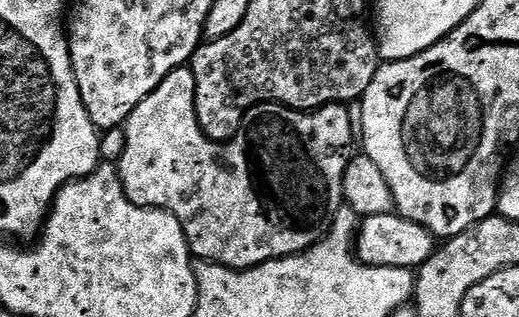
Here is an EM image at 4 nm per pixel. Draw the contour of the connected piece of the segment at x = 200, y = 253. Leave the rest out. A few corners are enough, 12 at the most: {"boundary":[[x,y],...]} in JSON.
{"boundary":[[172,70],[119,163],[194,259],[235,271],[317,245],[355,118],[261,102],[230,141]]}

